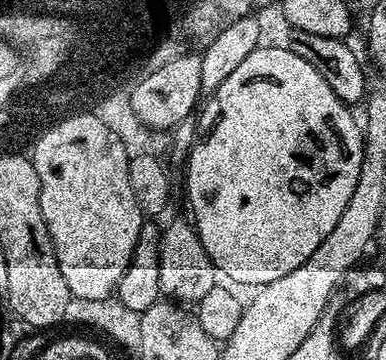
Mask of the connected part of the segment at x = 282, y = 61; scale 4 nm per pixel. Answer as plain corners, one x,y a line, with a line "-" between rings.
284,45
257,47
207,99
198,118
198,138
186,159
191,218
217,272
259,289
298,269
338,225
362,169
362,123
352,116
353,108
326,85
322,73

